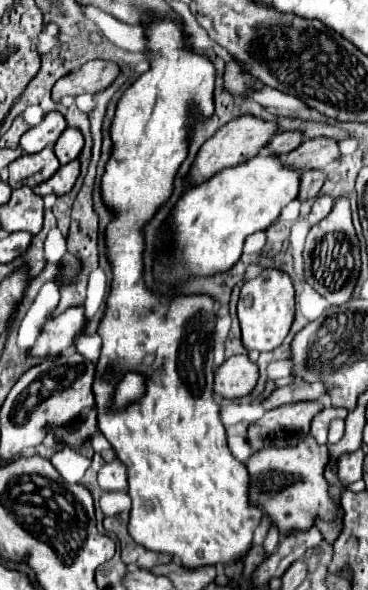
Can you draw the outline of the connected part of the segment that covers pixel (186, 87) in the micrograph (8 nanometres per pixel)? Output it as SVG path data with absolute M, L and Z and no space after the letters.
M146 20L146 38L148 38L148 52L152 54L150 58L150 70L146 74L142 74L126 92L124 96L118 100L116 106L116 116L112 120L112 142L114 142L114 150L112 150L112 158L106 166L106 174L102 176L102 198L106 202L108 208L114 210L116 218L112 224L108 224L106 236L108 236L108 258L112 262L112 272L114 272L114 280L112 280L112 292L108 296L108 306L104 312L104 318L98 326L98 334L102 336L102 354L98 360L98 370L106 370L106 364L112 364L114 368L118 368L118 372L126 372L126 370L140 370L148 376L146 382L146 398L142 398L136 404L130 404L126 410L120 412L110 412L110 394L114 392L114 380L112 382L94 382L94 394L96 394L96 406L98 406L98 430L106 436L106 440L112 444L118 460L124 462L124 466L128 468L128 484L130 484L130 498L132 498L132 512L130 512L130 522L128 522L128 534L134 538L136 544L154 550L154 552L164 552L170 554L174 558L180 558L180 564L188 570L196 570L202 566L216 566L216 564L230 564L230 562L238 562L242 558L246 558L246 554L252 548L252 536L254 536L254 528L256 524L262 520L262 510L258 506L254 506L250 502L250 478L248 478L248 470L242 462L238 462L228 444L226 444L226 432L224 426L220 422L220 414L218 414L218 406L212 400L212 382L214 382L214 362L212 362L212 336L214 336L214 324L216 324L216 308L214 308L214 300L210 296L180 296L180 298L162 298L152 294L150 290L146 290L144 282L142 282L142 250L144 250L144 240L142 240L142 226L146 220L150 220L154 216L154 212L170 198L172 192L172 184L174 184L174 176L178 172L178 166L182 164L182 160L188 154L188 146L186 146L186 134L188 134L188 126L190 126L190 116L188 116L188 106L196 104L198 110L204 116L210 116L214 112L214 100L212 100L212 90L214 90L214 66L206 56L200 56L196 52L190 50L190 46L184 42L184 32L178 24L174 24L172 20Z

